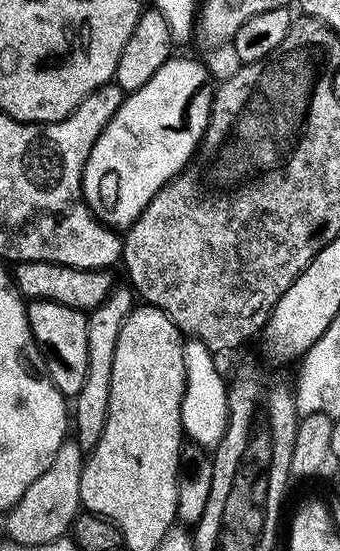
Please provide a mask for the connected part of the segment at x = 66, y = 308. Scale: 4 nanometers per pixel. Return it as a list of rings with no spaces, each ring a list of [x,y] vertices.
[[[46,299],[32,300],[26,306],[27,321],[33,334],[33,340],[43,352],[50,381],[66,397],[75,397],[87,381],[87,325],[88,314],[69,305],[59,305],[57,301]]]

